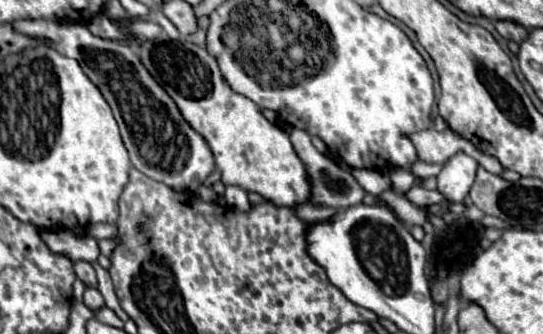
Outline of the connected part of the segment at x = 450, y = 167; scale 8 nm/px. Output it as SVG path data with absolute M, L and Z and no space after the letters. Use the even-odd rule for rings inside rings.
M466 153L452 155L438 173L438 191L446 195L448 201L464 201L474 183L476 169L478 161L472 159L470 155Z

